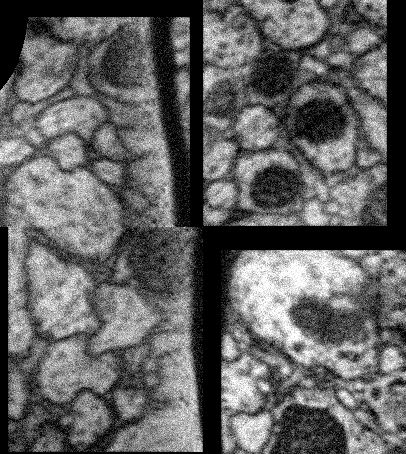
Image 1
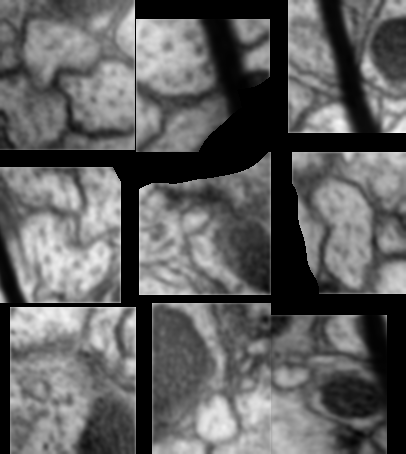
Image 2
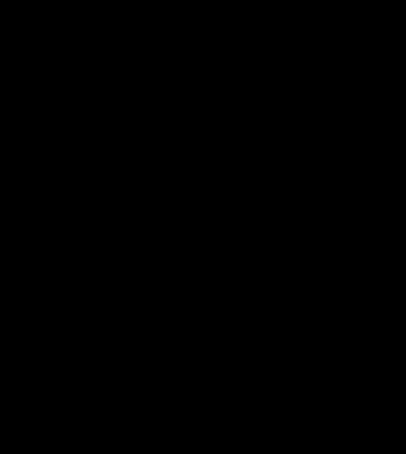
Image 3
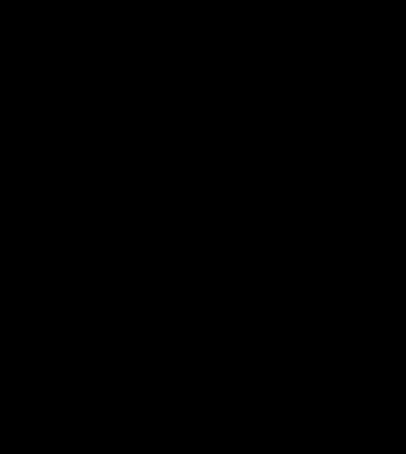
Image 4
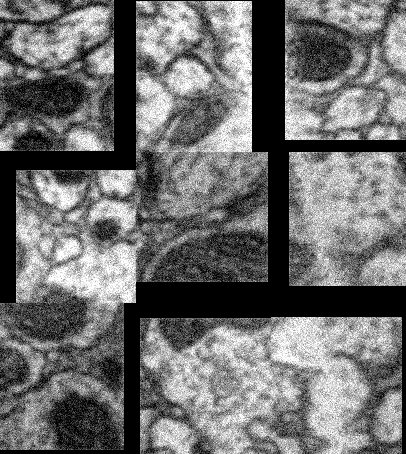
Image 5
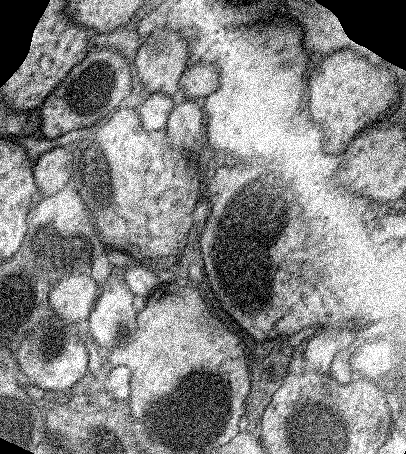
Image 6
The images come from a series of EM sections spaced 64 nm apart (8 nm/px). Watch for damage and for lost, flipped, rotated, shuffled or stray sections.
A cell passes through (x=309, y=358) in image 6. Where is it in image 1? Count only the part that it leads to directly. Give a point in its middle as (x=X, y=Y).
(x=251, y=433)

